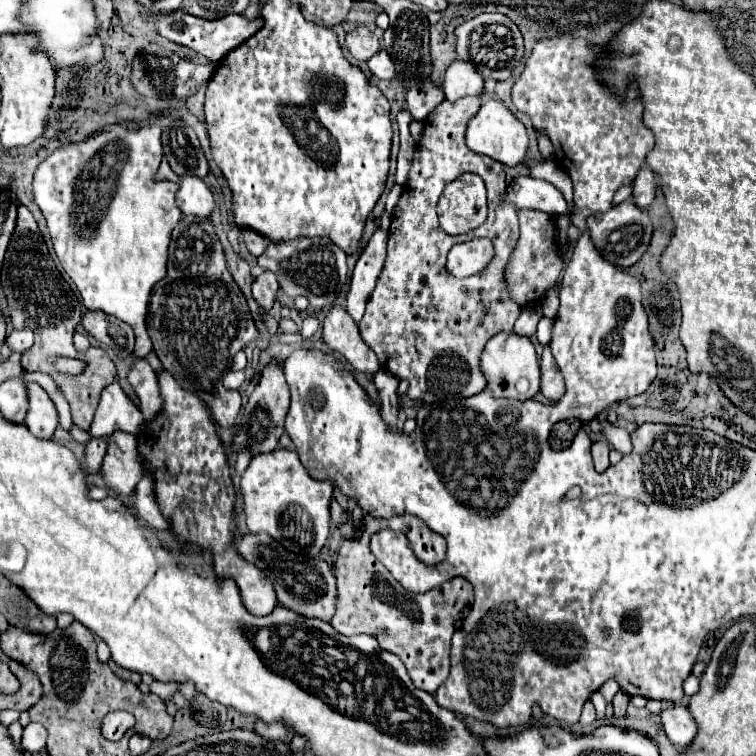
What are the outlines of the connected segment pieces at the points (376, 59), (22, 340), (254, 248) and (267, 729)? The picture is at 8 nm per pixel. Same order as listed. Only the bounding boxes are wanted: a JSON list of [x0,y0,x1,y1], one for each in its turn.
[[368,49,396,79],[6,329,34,353],[242,229,270,255],[254,721,294,743]]

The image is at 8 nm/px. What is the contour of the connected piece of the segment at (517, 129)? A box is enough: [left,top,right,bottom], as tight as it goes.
[466,99,528,165]

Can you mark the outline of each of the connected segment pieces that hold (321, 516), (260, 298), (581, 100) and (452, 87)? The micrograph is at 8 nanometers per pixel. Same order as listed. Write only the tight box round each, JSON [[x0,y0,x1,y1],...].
[[240,449,332,553],[252,271,278,311],[512,37,654,213],[444,61,486,101]]

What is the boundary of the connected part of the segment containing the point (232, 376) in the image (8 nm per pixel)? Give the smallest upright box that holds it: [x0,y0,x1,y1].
[226,371,246,389]

